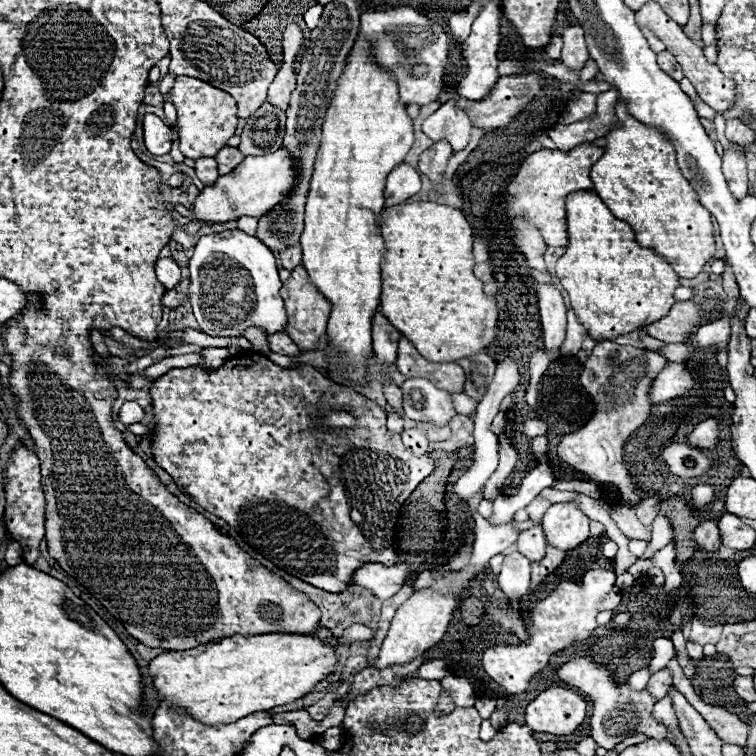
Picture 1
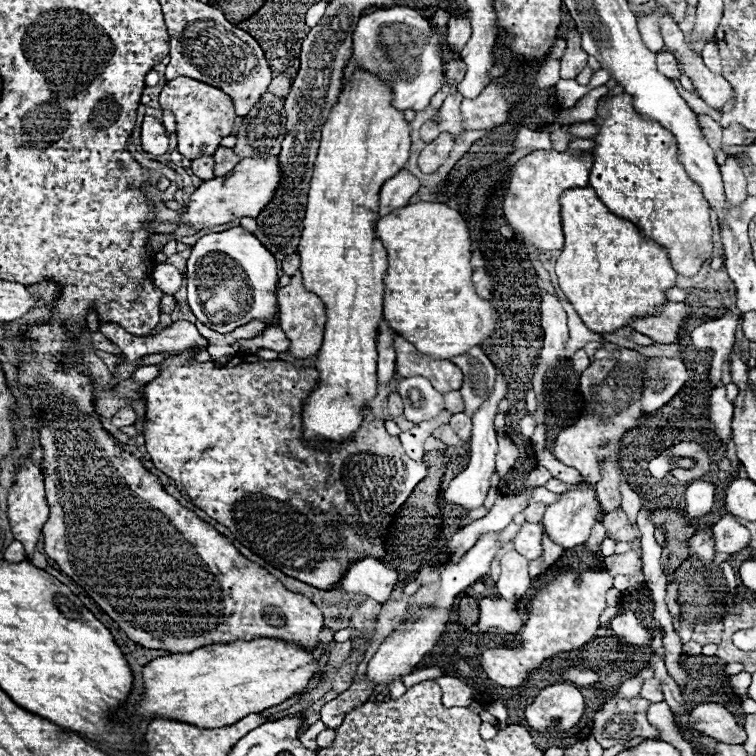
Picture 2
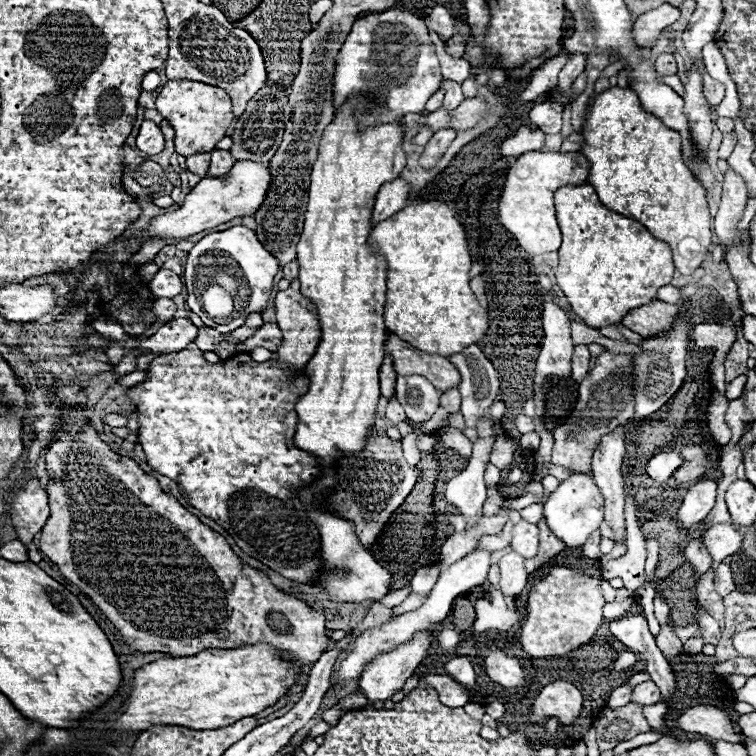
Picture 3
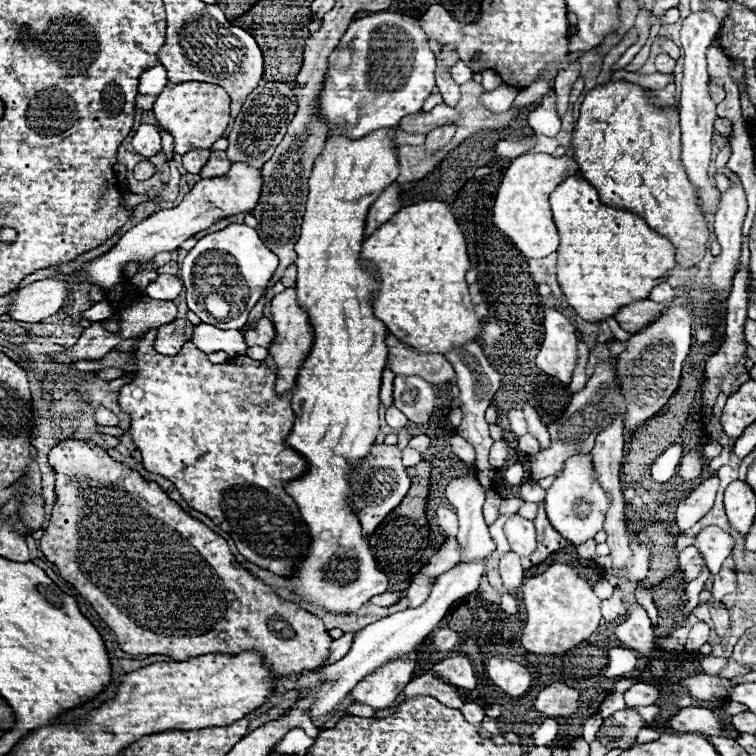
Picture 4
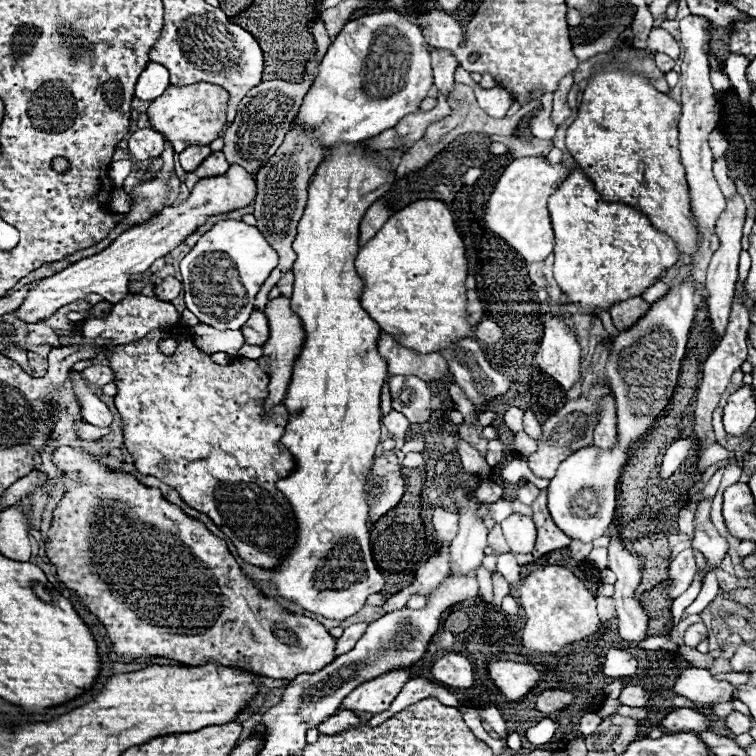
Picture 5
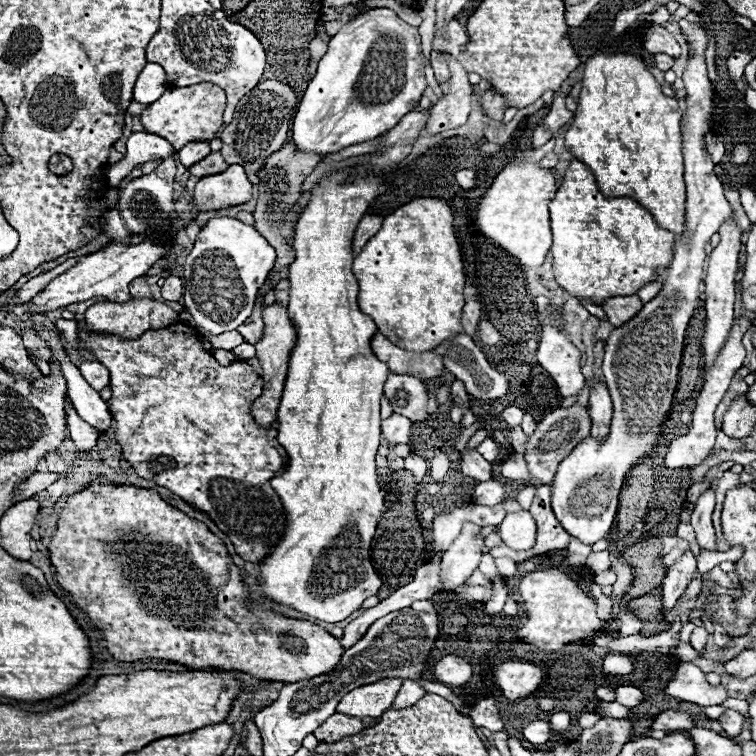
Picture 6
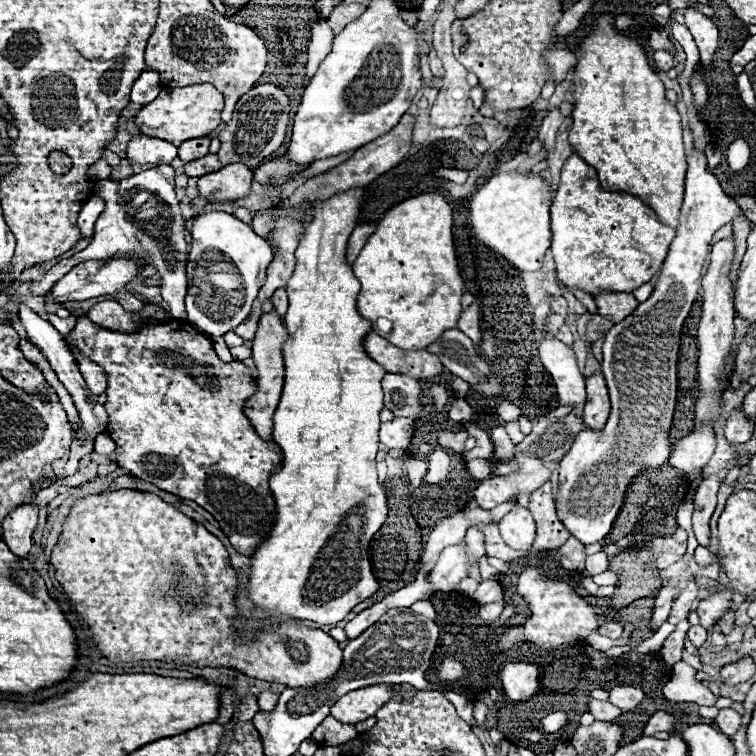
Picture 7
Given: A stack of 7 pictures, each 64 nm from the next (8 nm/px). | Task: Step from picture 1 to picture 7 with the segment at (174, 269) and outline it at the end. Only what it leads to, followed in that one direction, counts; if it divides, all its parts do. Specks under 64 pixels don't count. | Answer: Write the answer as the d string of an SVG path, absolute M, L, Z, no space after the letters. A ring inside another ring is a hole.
M162 164L152 170L144 170L140 174L134 174L124 180L100 180L96 184L96 196L102 196L106 200L106 210L96 220L94 238L86 250L80 254L62 260L60 264L52 266L50 272L30 282L30 294L44 296L52 284L56 284L70 268L80 264L82 260L106 260L106 258L120 258L126 254L148 252L148 264L158 268L158 274L162 278L162 298L170 306L172 318L186 318L184 310L184 296L186 296L186 240L184 240L184 220L180 216L180 206L176 200L176 194L172 192L174 182L174 168L170 164ZM142 190L150 192L150 208L132 208L132 198L140 194ZM150 228L160 230L160 238L154 238L150 234Z

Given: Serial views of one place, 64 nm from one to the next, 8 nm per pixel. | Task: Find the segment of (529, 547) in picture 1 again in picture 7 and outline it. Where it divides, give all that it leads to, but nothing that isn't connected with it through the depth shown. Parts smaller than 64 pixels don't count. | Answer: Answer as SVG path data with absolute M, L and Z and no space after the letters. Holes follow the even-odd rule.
M516 506L498 522L498 526L500 526L500 534L504 542L510 548L530 550L534 536L536 536L536 526L534 526L534 518L528 512L528 508Z

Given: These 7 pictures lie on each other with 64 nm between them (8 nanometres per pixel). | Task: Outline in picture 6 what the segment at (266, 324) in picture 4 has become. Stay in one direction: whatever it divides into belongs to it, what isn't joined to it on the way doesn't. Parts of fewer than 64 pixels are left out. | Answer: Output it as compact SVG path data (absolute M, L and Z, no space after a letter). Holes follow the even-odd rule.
M260 300L256 302L254 310L252 310L252 316L238 328L238 332L244 336L244 340L248 344L256 344L260 338L262 338L262 332L264 332L264 324L262 324L262 304Z

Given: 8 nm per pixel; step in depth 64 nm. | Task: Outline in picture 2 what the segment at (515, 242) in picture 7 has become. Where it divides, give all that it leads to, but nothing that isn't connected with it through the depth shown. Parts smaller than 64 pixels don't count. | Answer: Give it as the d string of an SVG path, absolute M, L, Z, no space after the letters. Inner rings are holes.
M534 150L520 158L510 174L510 184L504 196L504 214L508 224L528 238L540 252L558 250L564 246L562 218L560 218L560 196L562 192L578 186L588 186L588 174L592 170L594 154L590 150Z

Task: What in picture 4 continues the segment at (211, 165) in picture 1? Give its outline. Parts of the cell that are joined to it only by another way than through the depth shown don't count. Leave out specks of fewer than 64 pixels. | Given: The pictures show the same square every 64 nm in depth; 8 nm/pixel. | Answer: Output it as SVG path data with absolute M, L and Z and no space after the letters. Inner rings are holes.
M192 150L182 156L182 164L186 172L190 174L200 174L202 168L206 166L206 160L210 158L210 150Z

